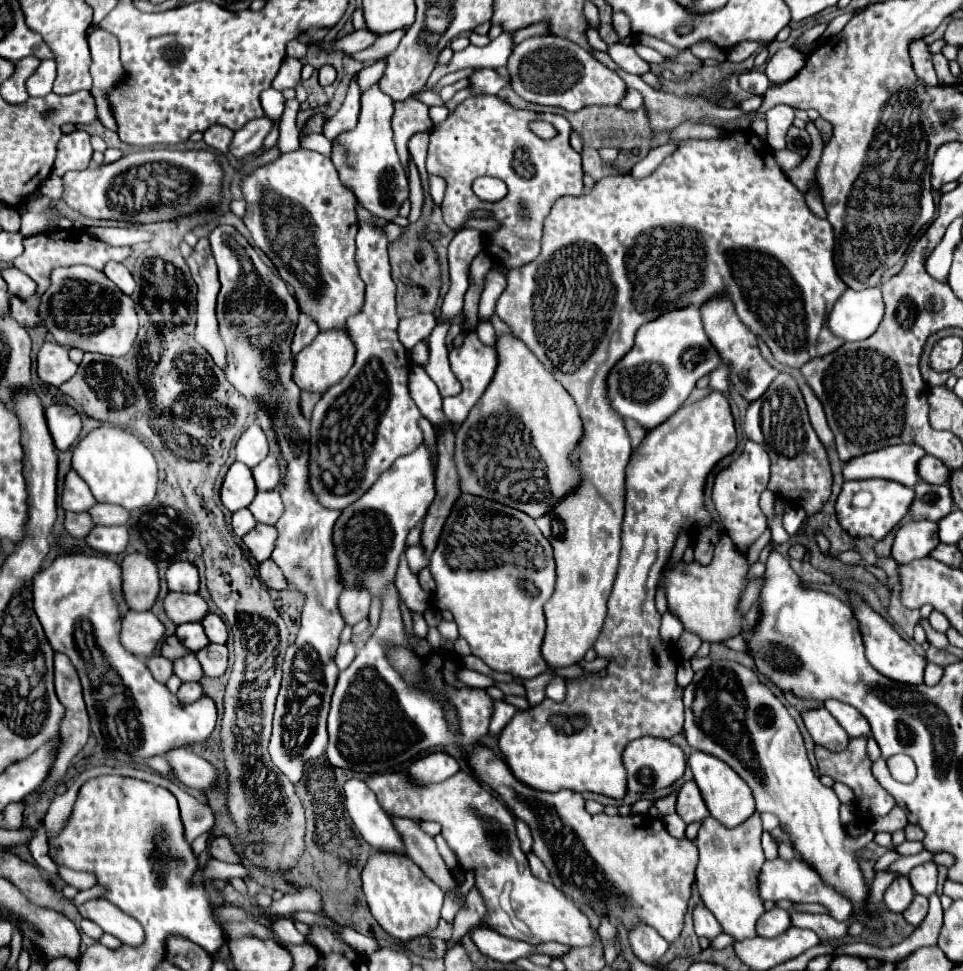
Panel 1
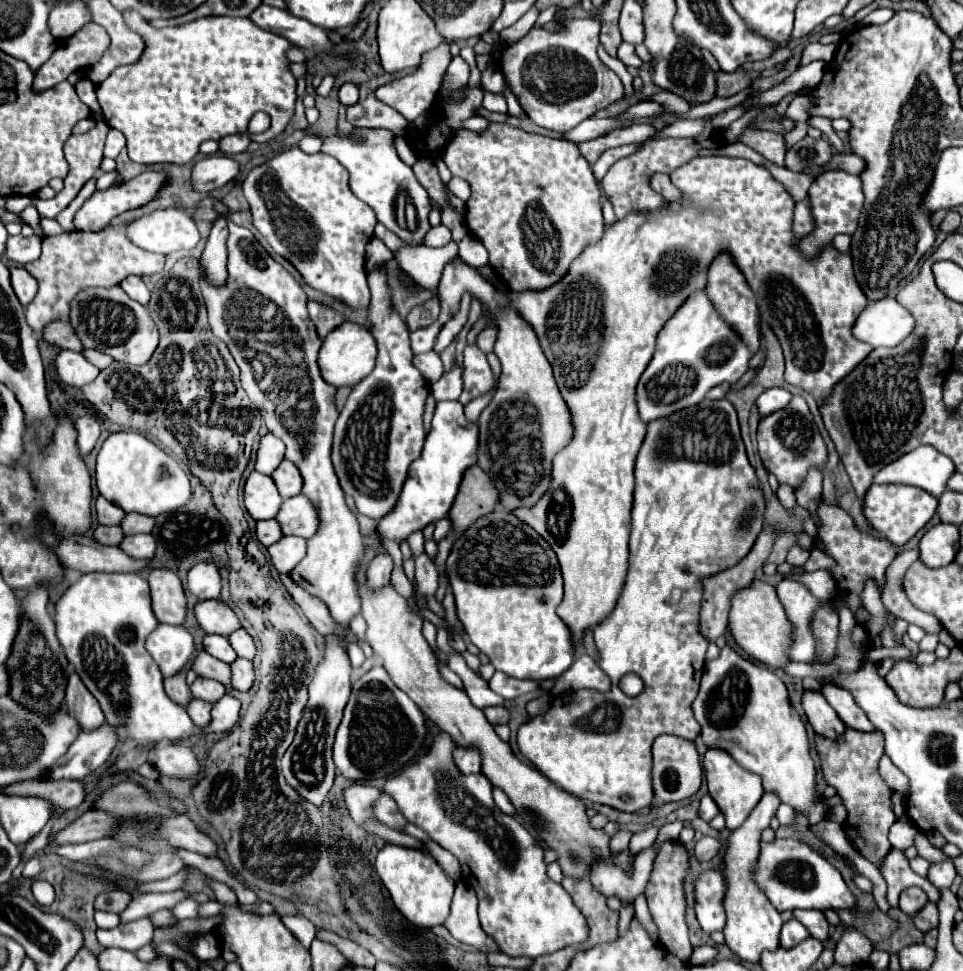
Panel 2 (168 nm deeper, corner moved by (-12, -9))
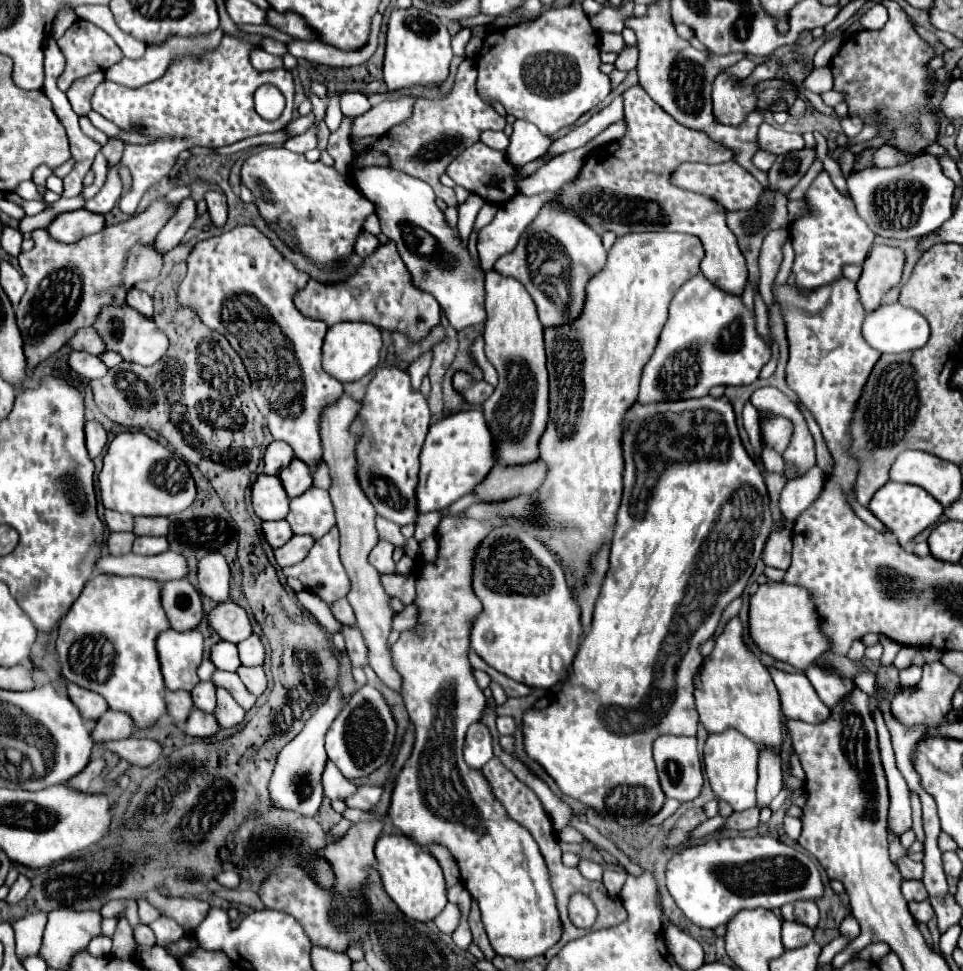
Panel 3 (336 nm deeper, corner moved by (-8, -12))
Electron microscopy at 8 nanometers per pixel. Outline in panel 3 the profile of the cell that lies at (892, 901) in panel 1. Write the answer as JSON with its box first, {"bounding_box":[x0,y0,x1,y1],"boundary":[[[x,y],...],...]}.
{"bounding_box":[903,880,927,902],"boundary":[[[903,880],[903,896],[907,902],[911,900],[925,900],[927,890],[921,880]]]}

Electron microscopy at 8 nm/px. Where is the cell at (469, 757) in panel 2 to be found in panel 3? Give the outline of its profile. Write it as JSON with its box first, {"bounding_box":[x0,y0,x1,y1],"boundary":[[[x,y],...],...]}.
{"bounding_box":[465,722,493,770],"boundary":[[[475,722],[467,730],[465,738],[465,760],[471,768],[481,770],[493,758],[493,736],[483,722]]]}

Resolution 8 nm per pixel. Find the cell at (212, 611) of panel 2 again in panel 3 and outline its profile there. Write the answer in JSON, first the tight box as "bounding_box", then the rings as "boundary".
{"bounding_box":[209,602,253,642],"boundary":[[[223,602],[213,612],[209,612],[209,624],[227,642],[243,642],[253,634],[251,620],[247,612],[235,602]]]}

